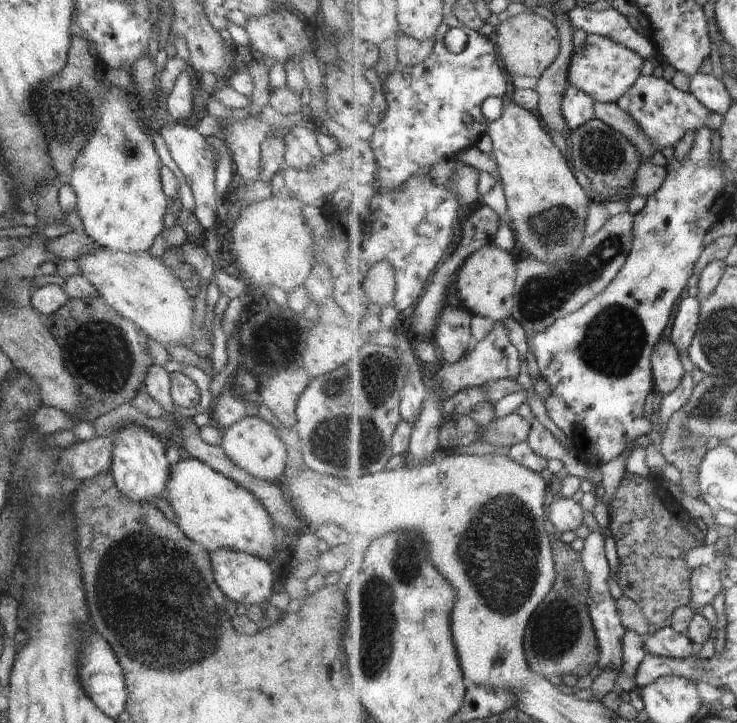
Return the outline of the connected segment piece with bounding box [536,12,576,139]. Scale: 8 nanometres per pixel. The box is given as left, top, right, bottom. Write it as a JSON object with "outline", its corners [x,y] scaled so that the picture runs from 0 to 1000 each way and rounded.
{"outline":[[[754,17],[756,30],[764,54],[764,65],[758,82],[744,94],[730,111],[727,124],[734,130],[730,156],[737,162],[745,180],[754,180],[765,189],[776,187],[775,174],[765,158],[765,137],[776,116],[772,113],[773,90],[782,66],[779,65],[779,43],[772,18]]]}

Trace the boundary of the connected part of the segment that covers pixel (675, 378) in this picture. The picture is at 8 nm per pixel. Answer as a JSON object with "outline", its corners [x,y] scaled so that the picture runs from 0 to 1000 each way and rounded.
{"outline":[[[896,473],[889,481],[886,509],[889,513],[890,539],[901,548],[920,541],[932,519],[925,503],[924,487],[920,480],[909,473]]]}

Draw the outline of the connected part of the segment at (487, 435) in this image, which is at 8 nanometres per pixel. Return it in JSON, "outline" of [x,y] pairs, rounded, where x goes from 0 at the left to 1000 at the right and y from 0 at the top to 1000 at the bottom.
{"outline":[[[699,568],[653,592],[655,606],[673,617],[696,618],[700,613],[716,610],[719,598],[719,584]]]}

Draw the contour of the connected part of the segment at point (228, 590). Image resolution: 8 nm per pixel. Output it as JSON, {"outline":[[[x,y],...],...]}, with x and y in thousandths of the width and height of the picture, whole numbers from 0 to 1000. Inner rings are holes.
{"outline":[[[299,759],[284,765],[289,798],[294,812],[308,824],[309,831],[318,830],[320,835],[342,835],[361,840],[372,811],[372,784],[358,773],[338,768],[332,763],[315,759]]]}

